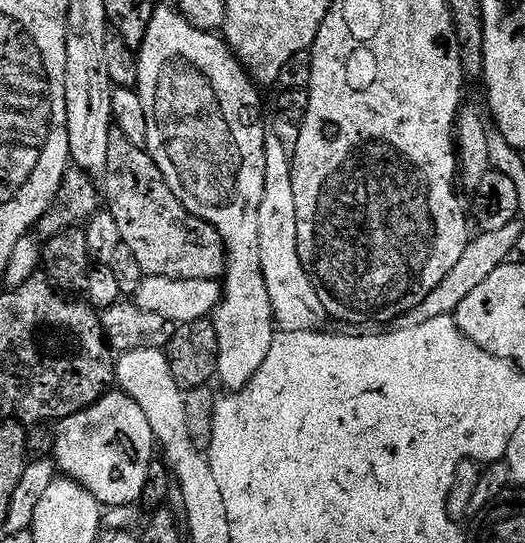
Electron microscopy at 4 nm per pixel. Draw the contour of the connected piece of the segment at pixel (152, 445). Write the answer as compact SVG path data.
M111 390L88 410L61 420L57 427L58 436L54 439L52 458L57 470L65 478L73 479L84 489L88 489L88 493L92 493L92 497L96 497L106 509L134 505L141 500L142 494L146 492L146 484L152 479L150 462L154 459L154 451L156 455L156 440L152 425L148 425L148 417L144 417L144 409L140 409L140 405L136 405L136 401L132 401L125 391Z

